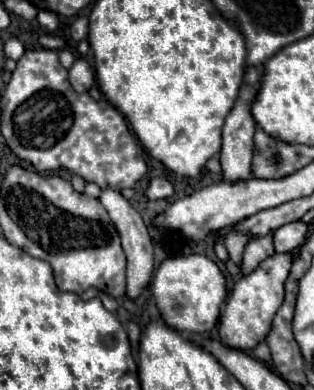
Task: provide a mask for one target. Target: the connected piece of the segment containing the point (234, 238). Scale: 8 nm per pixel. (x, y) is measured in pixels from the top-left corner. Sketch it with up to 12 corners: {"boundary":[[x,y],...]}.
{"boundary":[[230,228],[224,236],[230,260],[238,266],[252,238]]}

